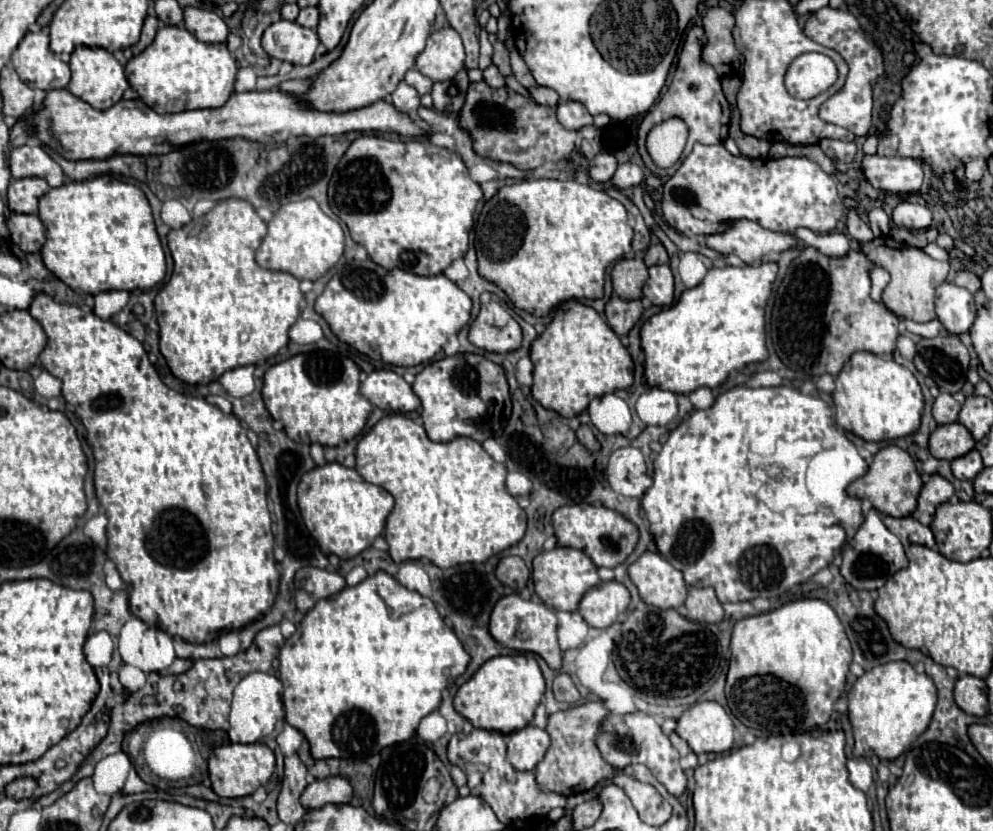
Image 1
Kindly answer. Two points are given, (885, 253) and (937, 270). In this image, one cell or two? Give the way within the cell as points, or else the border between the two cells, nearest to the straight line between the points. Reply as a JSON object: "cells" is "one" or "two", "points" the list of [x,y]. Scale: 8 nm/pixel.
{"cells":"one","points":[[908,276]]}

